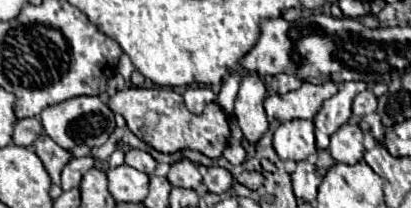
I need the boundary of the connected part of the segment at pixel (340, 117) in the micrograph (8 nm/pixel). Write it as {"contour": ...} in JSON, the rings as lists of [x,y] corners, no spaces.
{"contour":[[[342,82],[338,92],[322,104],[322,110],[314,116],[318,148],[328,148],[330,136],[352,116],[354,96],[366,88],[366,82]]]}

